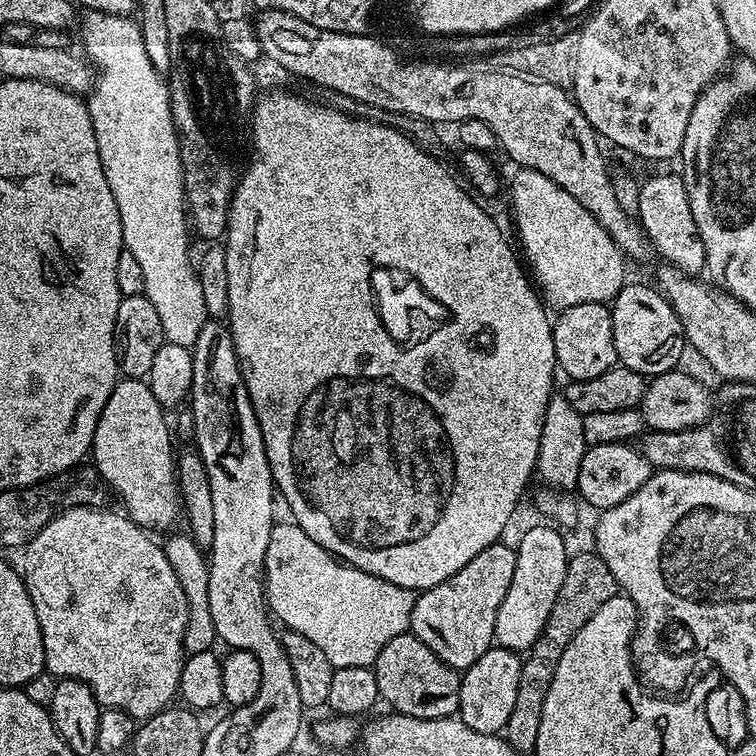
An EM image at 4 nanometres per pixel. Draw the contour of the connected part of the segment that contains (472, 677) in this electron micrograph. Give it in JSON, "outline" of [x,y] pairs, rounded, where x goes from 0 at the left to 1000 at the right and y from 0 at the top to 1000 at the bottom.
{"outline":[[[652,854],[627,876],[627,881],[612,885],[608,897],[608,940],[606,951],[622,966],[632,966],[632,971],[648,971],[655,974],[665,970],[669,955],[675,955],[675,944],[680,940],[680,927],[685,925],[685,897],[688,896],[688,881],[690,873],[684,864],[672,857]]]}

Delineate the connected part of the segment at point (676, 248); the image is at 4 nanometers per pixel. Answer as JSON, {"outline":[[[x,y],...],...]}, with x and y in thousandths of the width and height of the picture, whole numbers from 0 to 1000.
{"outline":[[[862,233],[847,246],[844,262],[844,290],[857,310],[861,327],[874,345],[890,349],[897,357],[911,362],[933,358],[931,327],[918,299],[918,283],[913,283],[913,262],[903,237],[894,233]]]}

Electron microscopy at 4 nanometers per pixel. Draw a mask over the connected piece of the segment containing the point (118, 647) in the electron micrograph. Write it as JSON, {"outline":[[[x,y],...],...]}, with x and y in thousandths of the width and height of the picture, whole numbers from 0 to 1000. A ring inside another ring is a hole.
{"outline":[[[107,669],[89,672],[70,688],[61,690],[56,701],[30,726],[32,751],[29,761],[37,778],[40,791],[45,796],[45,807],[50,812],[50,828],[56,833],[56,854],[58,856],[58,881],[62,893],[81,899],[107,899],[124,918],[134,937],[149,937],[172,944],[181,954],[189,955],[196,948],[209,944],[224,935],[234,925],[238,914],[238,893],[246,872],[243,860],[243,835],[249,827],[249,798],[241,780],[241,770],[235,770],[235,759],[230,759],[230,749],[225,749],[225,738],[220,738],[216,724],[200,714],[197,705],[179,693],[163,676],[147,677],[139,669]]]}

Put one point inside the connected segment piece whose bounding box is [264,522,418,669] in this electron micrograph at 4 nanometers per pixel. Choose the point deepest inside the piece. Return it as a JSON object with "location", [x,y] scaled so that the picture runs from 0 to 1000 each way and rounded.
{"location":[463,812]}

